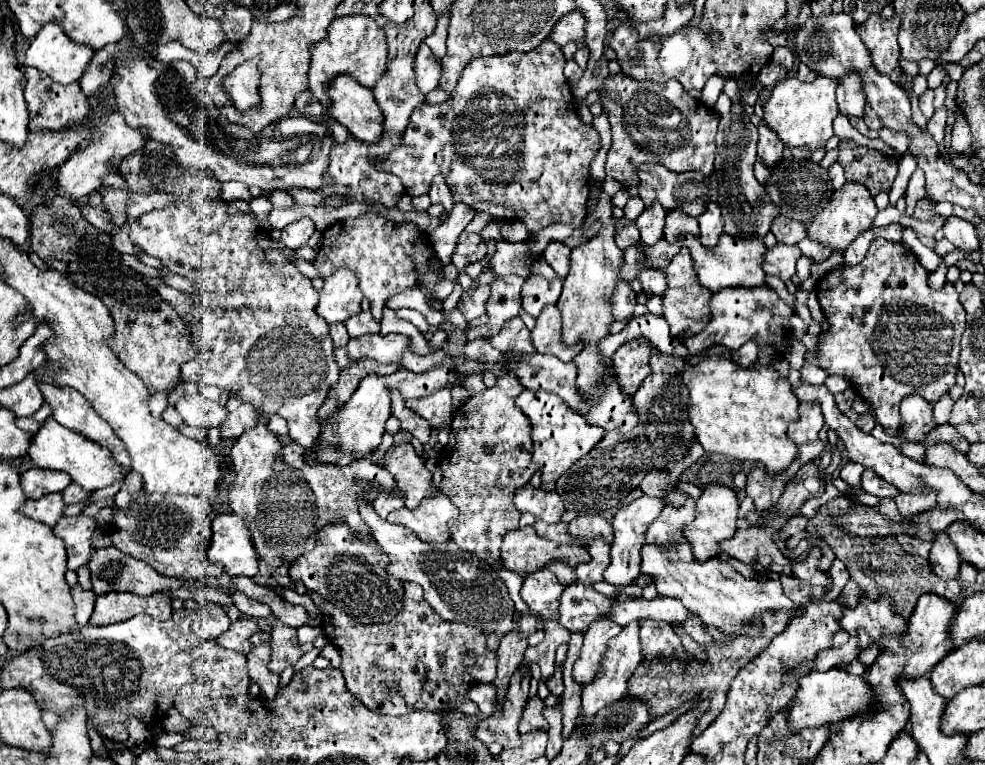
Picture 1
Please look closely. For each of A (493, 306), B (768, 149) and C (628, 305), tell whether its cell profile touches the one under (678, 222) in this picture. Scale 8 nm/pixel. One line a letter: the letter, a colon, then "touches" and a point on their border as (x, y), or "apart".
A: apart
B: apart
C: apart

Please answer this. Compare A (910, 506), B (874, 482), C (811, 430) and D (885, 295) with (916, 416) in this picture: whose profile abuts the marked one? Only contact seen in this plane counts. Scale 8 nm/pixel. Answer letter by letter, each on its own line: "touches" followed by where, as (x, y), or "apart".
A: apart
B: apart
C: apart
D: touches (899, 406)

